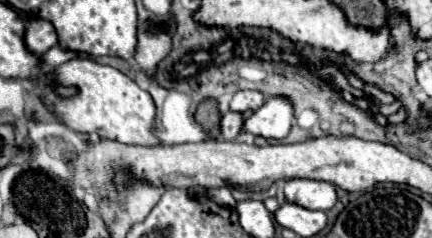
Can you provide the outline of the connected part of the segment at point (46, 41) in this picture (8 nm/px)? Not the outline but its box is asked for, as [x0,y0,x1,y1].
[23,19,57,55]

